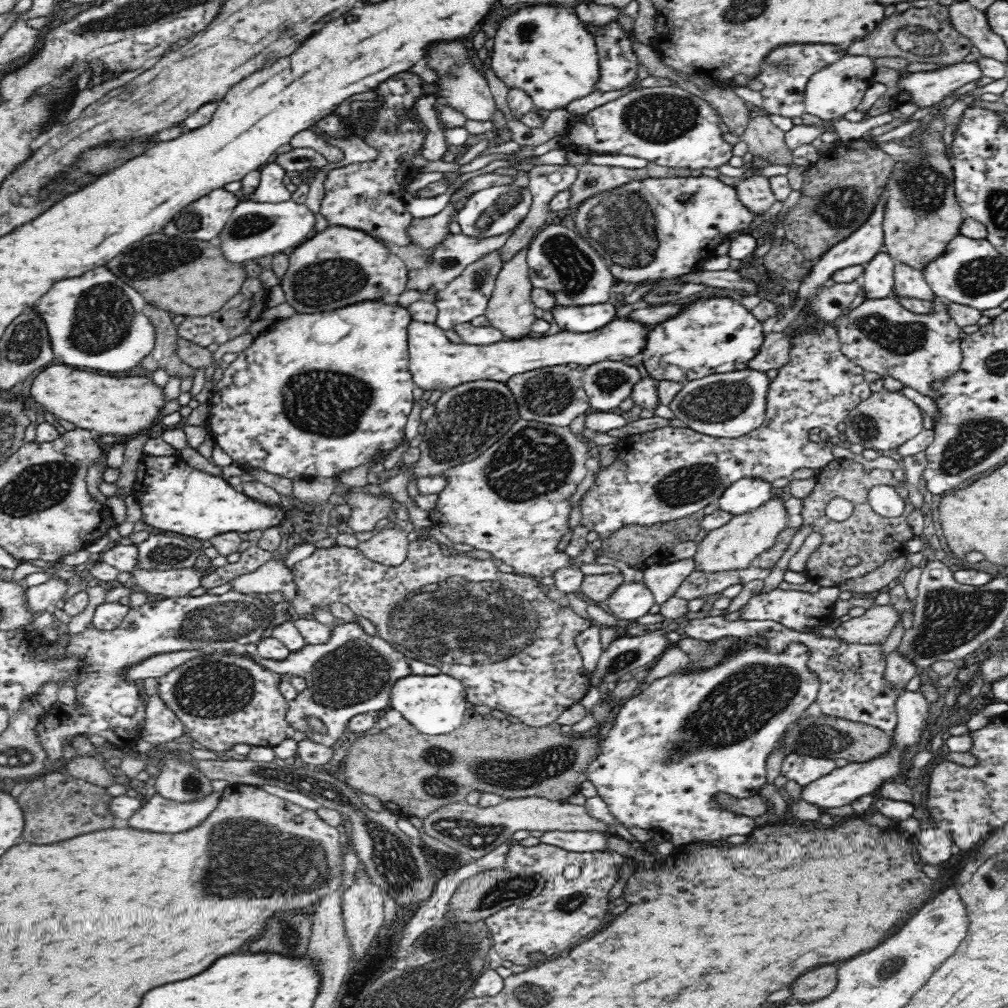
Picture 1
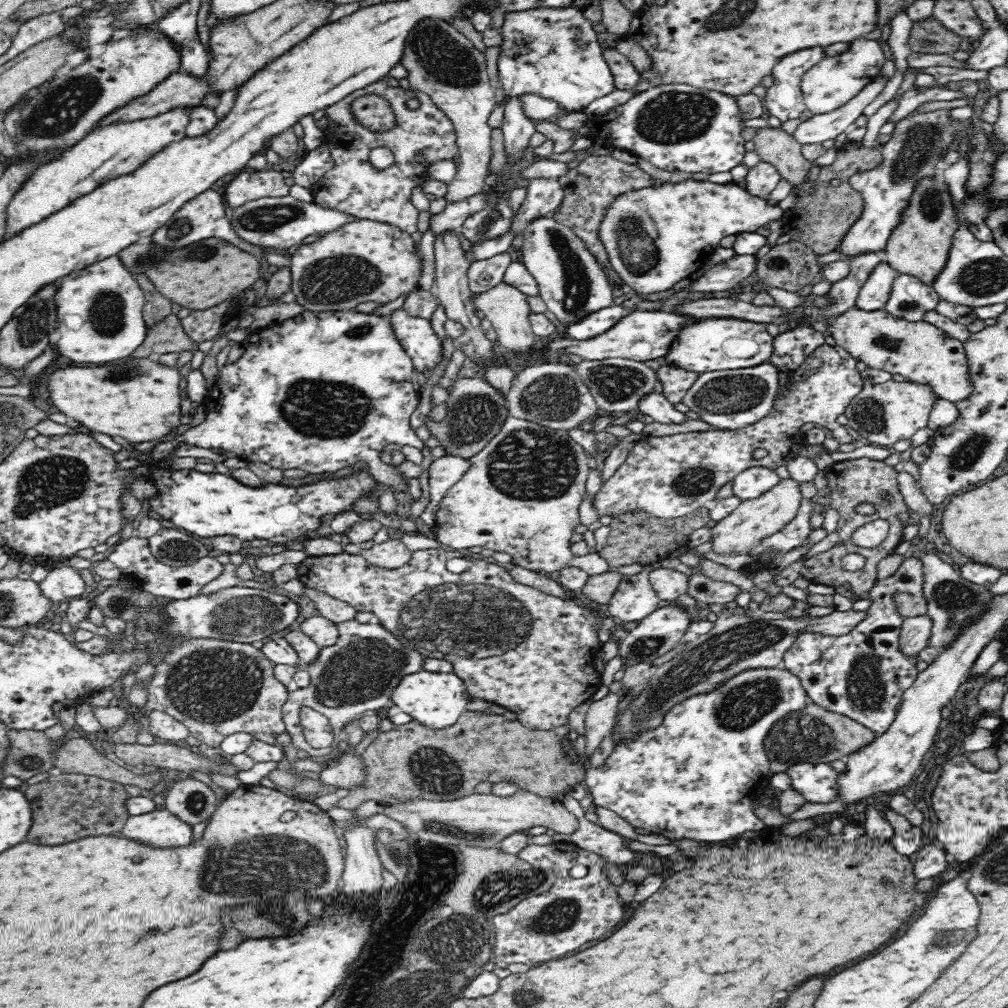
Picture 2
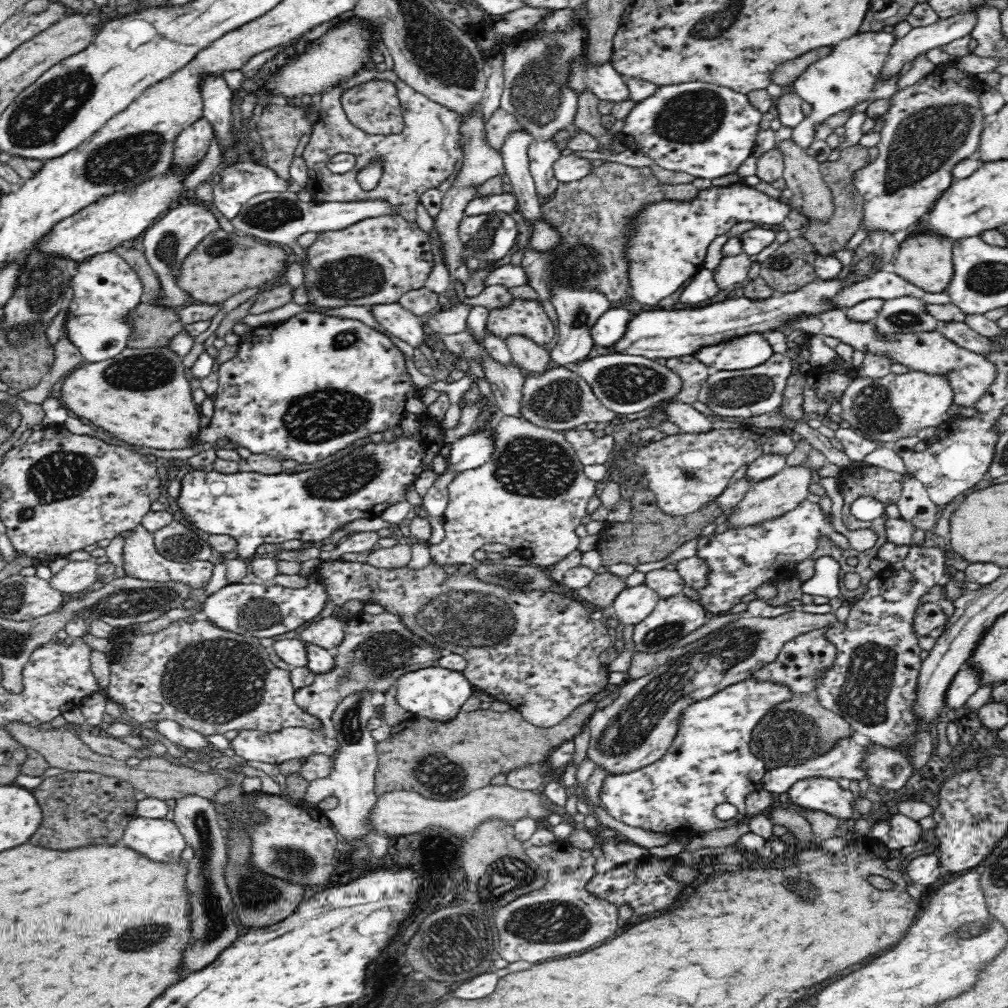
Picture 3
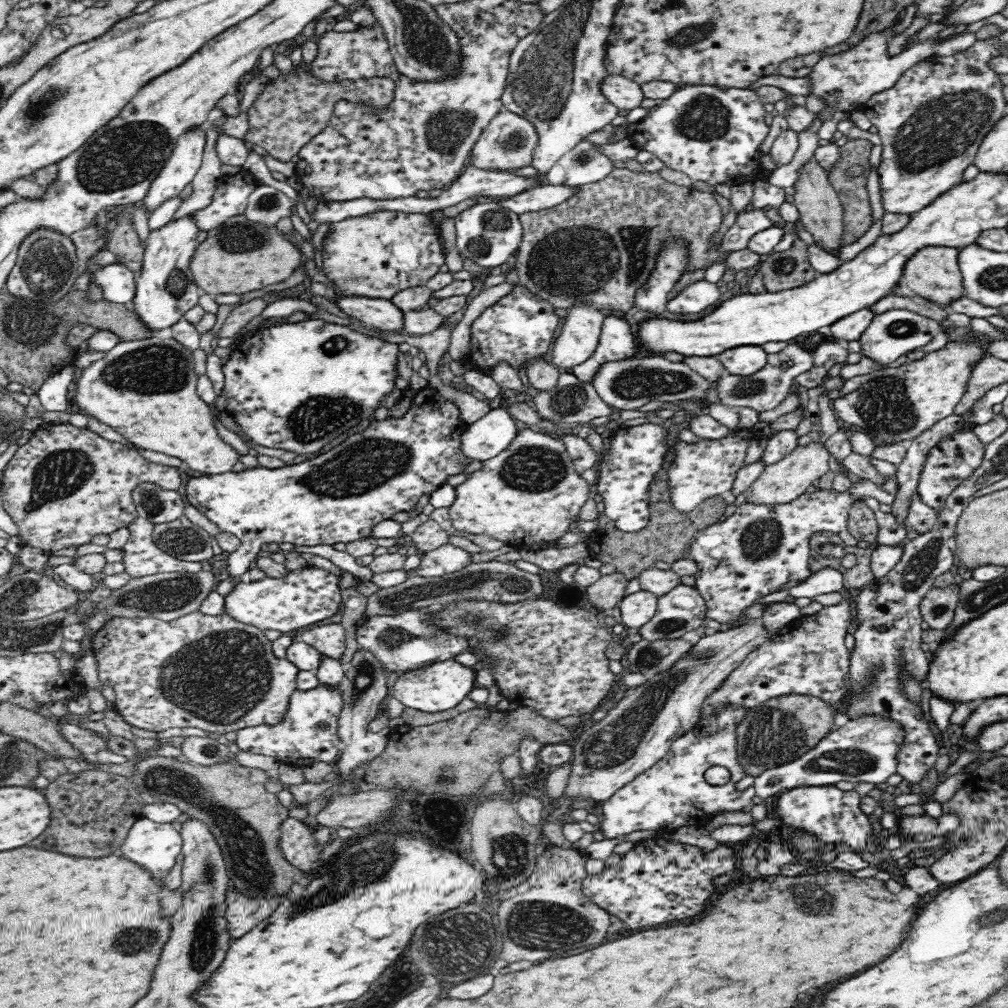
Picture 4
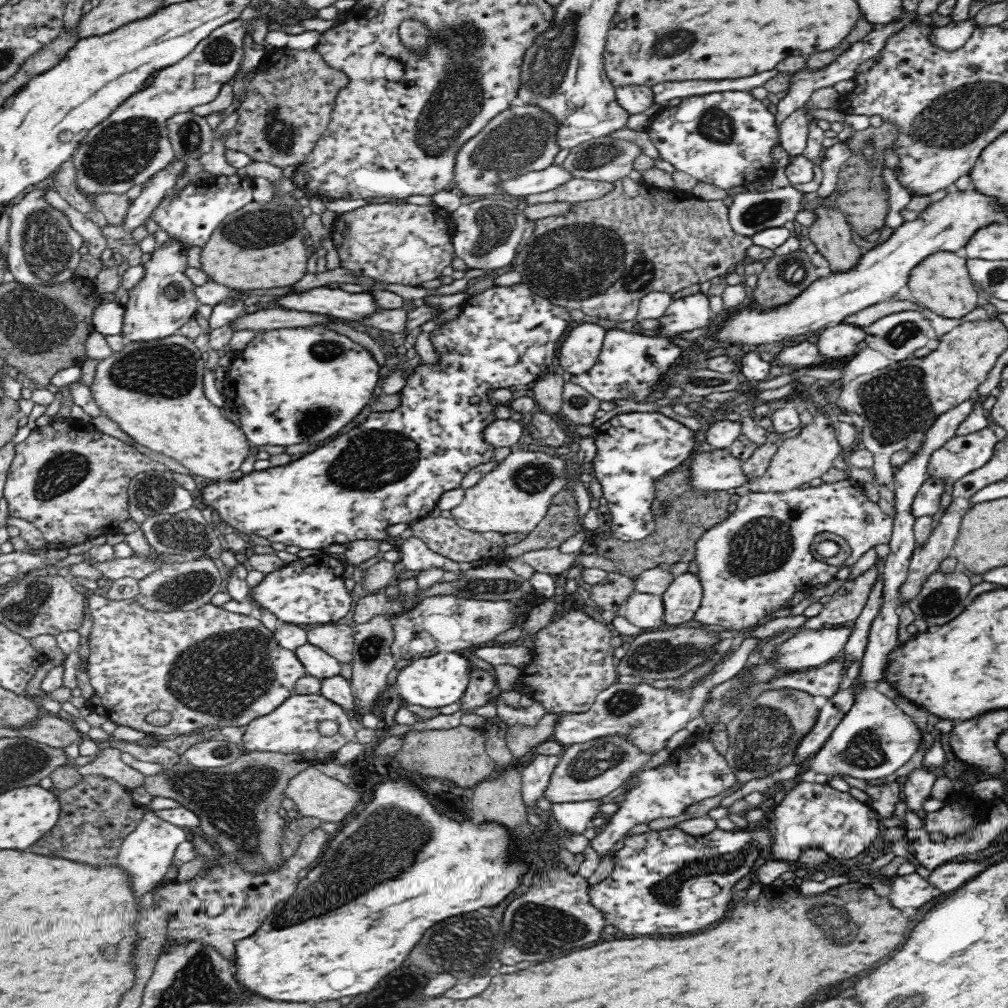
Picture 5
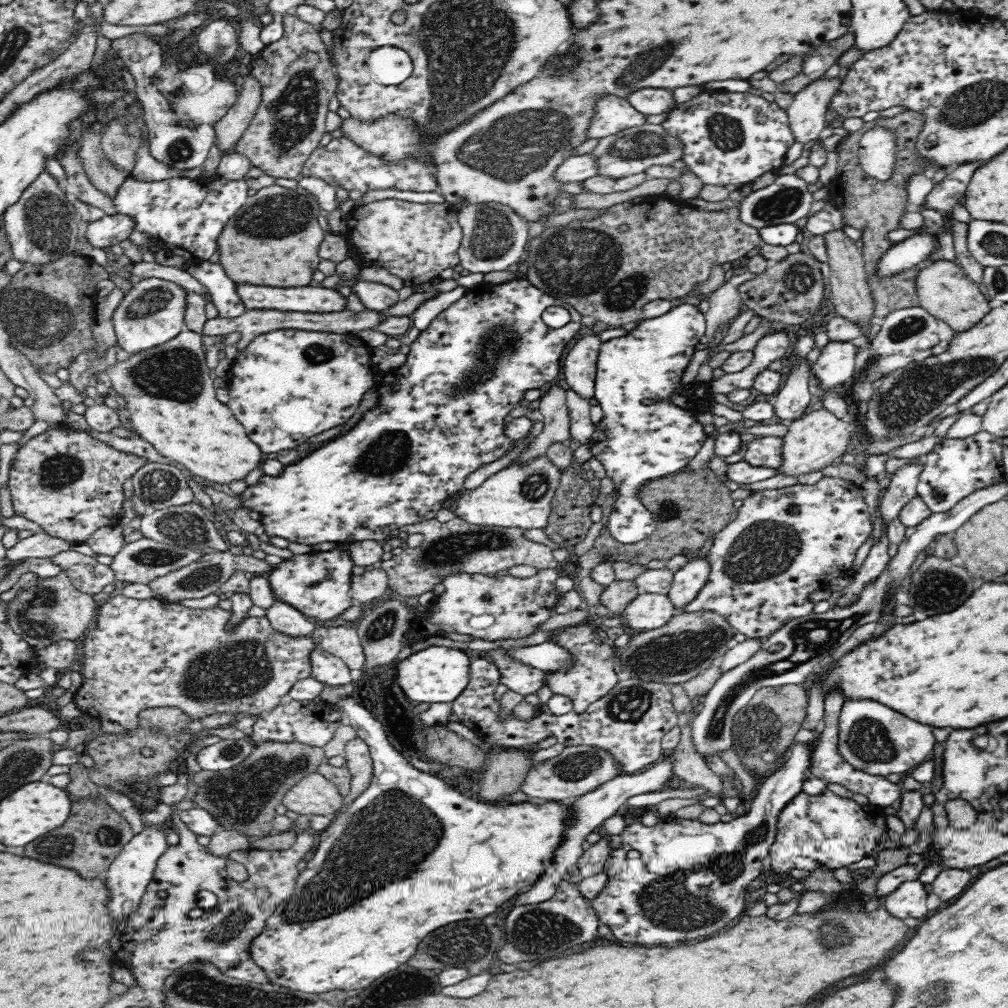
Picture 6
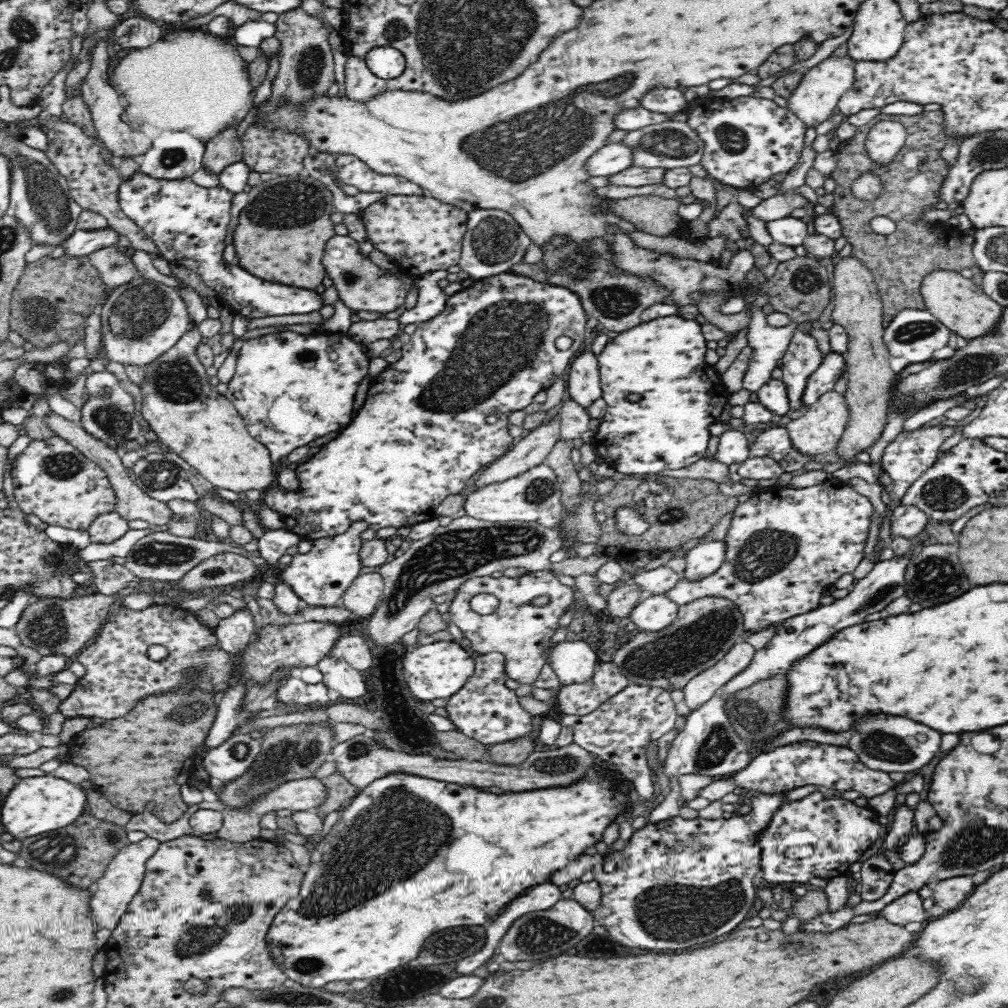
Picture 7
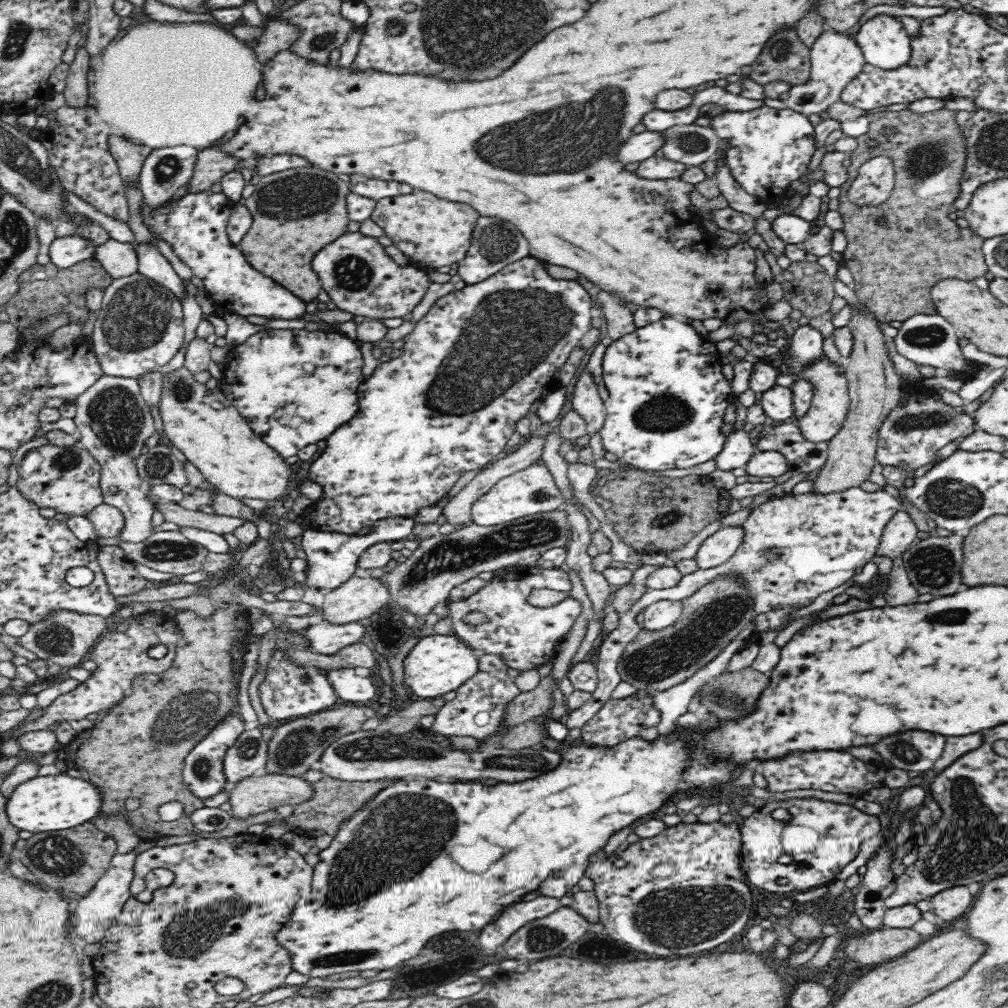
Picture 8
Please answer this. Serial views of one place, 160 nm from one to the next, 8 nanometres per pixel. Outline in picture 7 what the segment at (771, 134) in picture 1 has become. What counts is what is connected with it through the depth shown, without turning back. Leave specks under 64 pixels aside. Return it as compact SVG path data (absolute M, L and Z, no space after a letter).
M853 253L840 258L831 266L831 287L834 290L833 323L840 324L849 338L848 351L844 354L849 382L845 399L849 407L849 422L839 440L835 452L847 460L845 466L856 463L854 454L866 450L880 438L890 408L892 386L896 384L896 373L890 367L889 351L884 345L883 314L881 296L877 284L867 266Z

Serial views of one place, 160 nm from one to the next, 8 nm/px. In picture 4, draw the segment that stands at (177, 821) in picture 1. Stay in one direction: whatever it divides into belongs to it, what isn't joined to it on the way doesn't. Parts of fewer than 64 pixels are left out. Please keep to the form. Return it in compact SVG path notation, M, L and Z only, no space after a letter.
M142 817L130 828L118 852L143 866L154 878L164 879L180 854L183 840L170 823Z

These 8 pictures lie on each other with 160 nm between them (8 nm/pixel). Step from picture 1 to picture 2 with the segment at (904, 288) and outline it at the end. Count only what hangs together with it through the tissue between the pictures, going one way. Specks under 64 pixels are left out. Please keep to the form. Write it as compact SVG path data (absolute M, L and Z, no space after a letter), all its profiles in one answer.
M899 273L893 281L891 294L885 310L888 313L911 322L923 320L923 315L935 310L941 299L930 284L913 274Z

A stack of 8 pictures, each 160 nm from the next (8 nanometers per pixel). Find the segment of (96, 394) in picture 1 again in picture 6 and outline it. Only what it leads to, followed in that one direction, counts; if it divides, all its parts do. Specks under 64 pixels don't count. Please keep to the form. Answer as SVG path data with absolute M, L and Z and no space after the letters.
M185 330L161 346L132 354L123 362L117 361L103 372L110 378L111 390L117 394L120 407L128 412L128 421L136 434L152 444L162 456L180 462L193 475L210 483L230 484L234 480L244 479L250 470L260 467L264 461L264 453L248 438L230 407L216 398L213 380L208 375L210 368L205 360L202 338L198 333Z

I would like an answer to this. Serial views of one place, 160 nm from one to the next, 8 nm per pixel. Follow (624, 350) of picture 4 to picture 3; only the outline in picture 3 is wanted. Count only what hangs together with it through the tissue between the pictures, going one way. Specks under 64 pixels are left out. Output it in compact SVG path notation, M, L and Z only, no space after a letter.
M611 307L602 314L591 329L590 337L596 348L604 351L612 347L626 333L630 318L632 314L624 308Z

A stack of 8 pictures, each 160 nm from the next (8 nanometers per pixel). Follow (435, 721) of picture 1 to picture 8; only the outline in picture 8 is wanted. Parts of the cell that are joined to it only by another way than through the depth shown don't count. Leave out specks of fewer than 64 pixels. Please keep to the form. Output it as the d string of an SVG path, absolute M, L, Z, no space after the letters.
M432 634L422 637L409 652L404 664L406 666L404 682L408 682L414 692L412 699L430 700L462 686L478 672L479 660L476 653L476 650L462 644L455 634L450 636Z

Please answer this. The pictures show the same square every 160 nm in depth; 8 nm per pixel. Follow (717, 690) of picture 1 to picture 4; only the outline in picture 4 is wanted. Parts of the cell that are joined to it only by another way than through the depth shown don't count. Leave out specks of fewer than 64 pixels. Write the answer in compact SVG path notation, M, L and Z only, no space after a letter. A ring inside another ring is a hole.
M729 702L716 706L712 712L699 717L692 730L671 744L669 752L665 754L662 761L646 772L642 772L634 781L627 782L609 800L604 801L602 804L604 820L602 820L601 831L606 839L618 839L620 836L636 831L657 832L663 828L674 831L684 826L702 827L719 814L743 811L752 804L756 792L749 781L746 767L738 761L737 753L737 729L752 708L752 706L739 706L739 704L730 706ZM715 766L724 767L730 771L731 778L723 786L713 786L705 780L705 772Z

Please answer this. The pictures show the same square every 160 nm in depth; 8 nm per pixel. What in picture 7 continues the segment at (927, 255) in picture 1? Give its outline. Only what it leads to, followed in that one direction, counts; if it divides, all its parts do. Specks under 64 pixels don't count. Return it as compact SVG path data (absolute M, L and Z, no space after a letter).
M938 269L930 271L921 282L921 296L925 309L943 326L963 336L966 341L988 334L1002 317L1003 307L978 288L972 278L964 278L959 271Z

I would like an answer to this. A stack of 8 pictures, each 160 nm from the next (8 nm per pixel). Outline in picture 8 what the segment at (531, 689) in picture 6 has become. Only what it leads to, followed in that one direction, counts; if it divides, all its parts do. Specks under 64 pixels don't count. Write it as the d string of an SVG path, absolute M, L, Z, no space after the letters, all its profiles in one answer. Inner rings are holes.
M530 568L530 576L522 578L516 578L516 574L506 572L506 578L498 575L498 580L486 581L484 586L468 598L447 603L454 634L460 640L468 642L469 647L476 652L501 654L509 668L514 668L520 673L541 667L550 662L556 654L560 642L570 632L574 620L580 616L582 606L579 600L571 596L566 596L562 602L548 608L536 608L526 603L528 594L541 588L569 593L572 585L568 575L562 572L561 568L534 568L534 574ZM475 610L486 616L487 620L484 623L472 625L464 621L464 618Z

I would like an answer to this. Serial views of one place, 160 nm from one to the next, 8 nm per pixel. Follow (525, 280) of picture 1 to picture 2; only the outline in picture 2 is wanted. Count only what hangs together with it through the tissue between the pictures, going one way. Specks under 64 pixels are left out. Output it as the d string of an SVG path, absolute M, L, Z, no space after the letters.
M498 283L498 286L494 286L490 291L480 293L480 296L474 301L474 305L482 310L484 317L494 326L498 348L516 353L526 353L538 345L538 336L531 328L530 316L532 313L528 297L512 284Z

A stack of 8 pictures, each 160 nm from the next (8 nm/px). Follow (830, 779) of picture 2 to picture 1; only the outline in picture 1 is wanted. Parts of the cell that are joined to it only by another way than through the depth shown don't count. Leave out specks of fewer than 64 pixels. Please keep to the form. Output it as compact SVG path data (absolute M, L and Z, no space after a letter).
M794 750L786 755L781 768L781 776L794 780L804 787L810 782L815 782L818 778L830 774L836 768L836 762L832 759L816 758L816 756Z

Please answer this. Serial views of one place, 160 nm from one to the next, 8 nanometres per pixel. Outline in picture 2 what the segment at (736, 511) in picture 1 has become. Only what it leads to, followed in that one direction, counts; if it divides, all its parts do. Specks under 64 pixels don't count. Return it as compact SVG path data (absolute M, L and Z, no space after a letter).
M752 467L737 474L731 485L732 495L740 502L758 498L781 481L775 470L766 467Z

